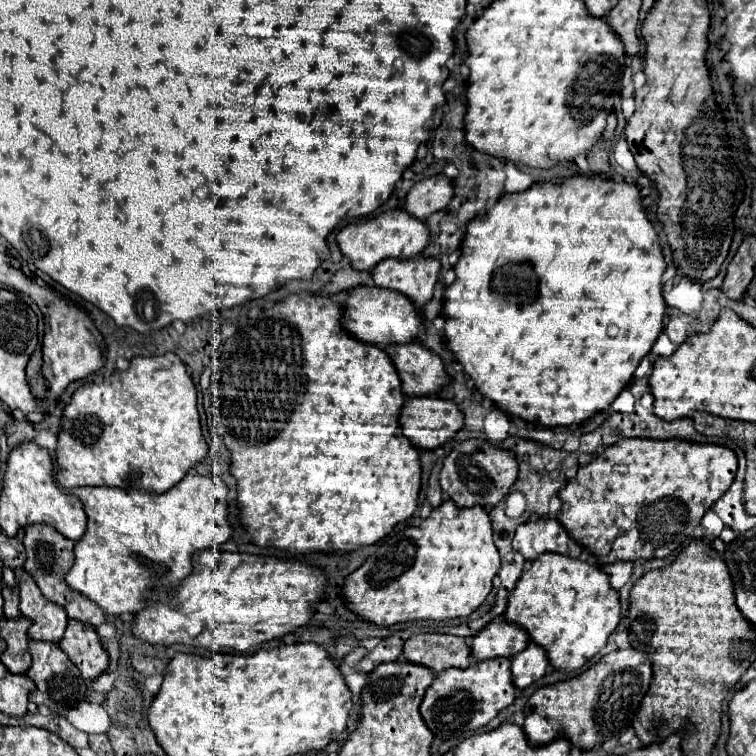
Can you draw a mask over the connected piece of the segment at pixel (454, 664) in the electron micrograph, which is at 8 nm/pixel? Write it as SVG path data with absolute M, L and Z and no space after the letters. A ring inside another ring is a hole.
M449 634L413 636L403 648L403 658L407 662L427 666L435 674L447 668L467 668L471 664L471 654L465 638Z

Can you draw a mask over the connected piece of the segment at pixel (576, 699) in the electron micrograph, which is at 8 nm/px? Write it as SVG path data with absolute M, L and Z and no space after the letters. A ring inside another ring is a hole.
M633 648L609 652L581 676L539 688L527 700L523 732L533 746L549 744L555 738L567 738L571 746L579 750L593 750L595 744L617 738L631 726L631 720L649 690L651 676L651 662L645 652L635 652Z

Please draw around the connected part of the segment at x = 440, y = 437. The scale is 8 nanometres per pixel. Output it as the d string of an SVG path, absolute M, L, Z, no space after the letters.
M435 396L407 398L399 416L399 426L415 448L433 450L461 430L463 414L451 400Z

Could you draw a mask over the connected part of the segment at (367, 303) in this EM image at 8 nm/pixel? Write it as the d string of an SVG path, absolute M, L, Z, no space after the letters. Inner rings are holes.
M355 286L347 290L347 316L343 324L347 324L347 330L351 336L357 340L365 340L365 344L405 344L415 340L415 336L423 328L423 320L411 300L407 300L403 294L387 290L387 288L377 288L377 286Z

